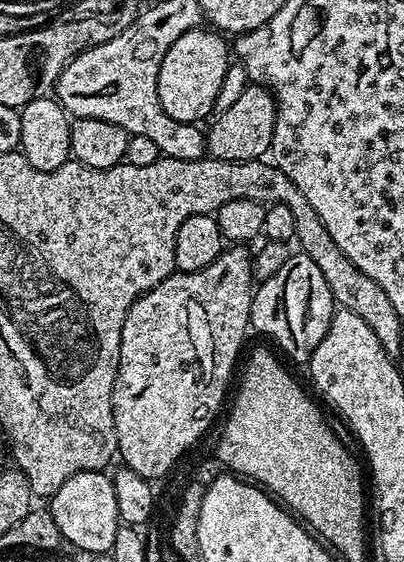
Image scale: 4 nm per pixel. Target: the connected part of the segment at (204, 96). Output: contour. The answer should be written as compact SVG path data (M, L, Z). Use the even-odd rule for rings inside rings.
M207 28L191 29L186 31L186 35L178 35L170 51L166 51L166 59L162 59L162 67L158 71L158 99L162 111L166 111L174 123L200 123L215 107L220 88L223 85L225 88L229 80L229 42L227 45L219 32Z

